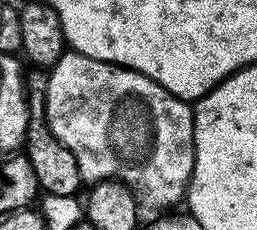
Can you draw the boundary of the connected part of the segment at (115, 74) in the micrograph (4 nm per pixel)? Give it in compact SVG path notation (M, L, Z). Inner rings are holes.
M68 49L65 50L64 56L61 57L46 75L48 87L44 90L44 114L49 129L74 153L74 161L78 161L80 178L85 184L91 185L101 183L104 179L116 179L119 183L124 183L132 190L133 195L144 199L148 203L153 203L156 207L172 207L176 202L183 200L188 194L188 182L194 169L194 117L192 116L192 107L185 100L180 99L177 95L171 95L158 81L146 77L129 67L119 67L116 63L107 63L98 61L94 57L86 57L82 53Z

